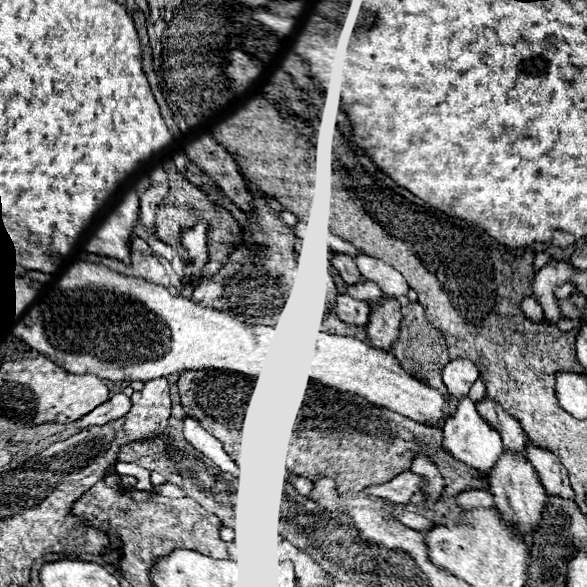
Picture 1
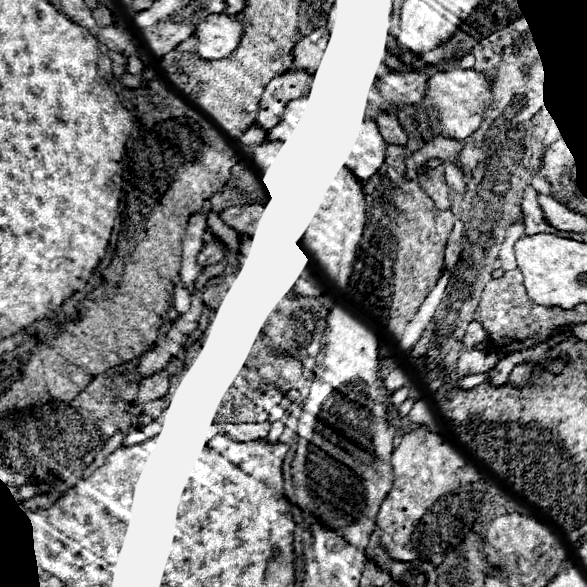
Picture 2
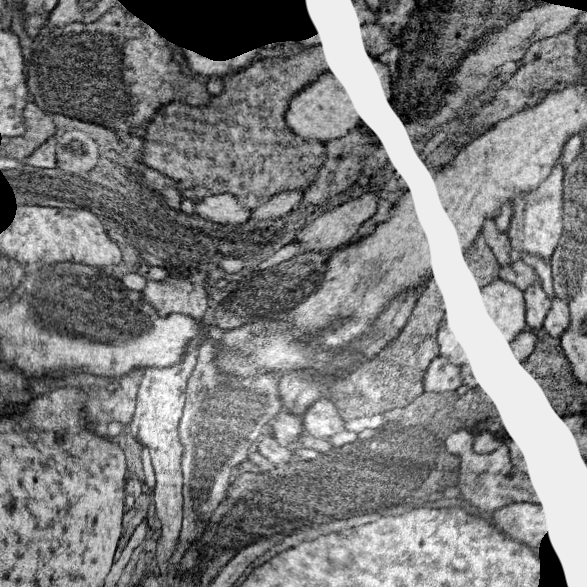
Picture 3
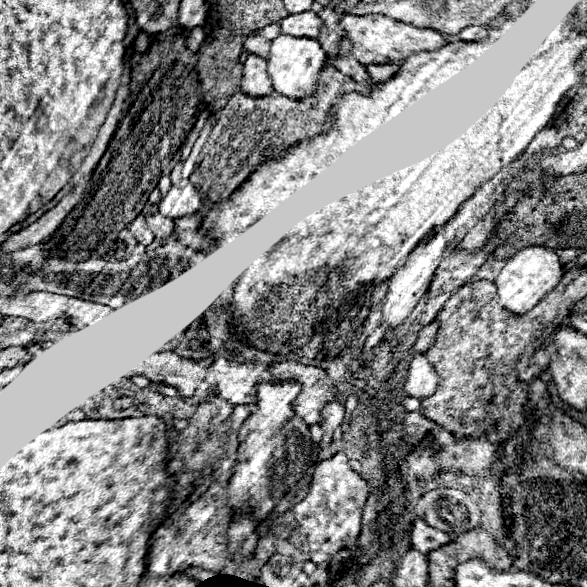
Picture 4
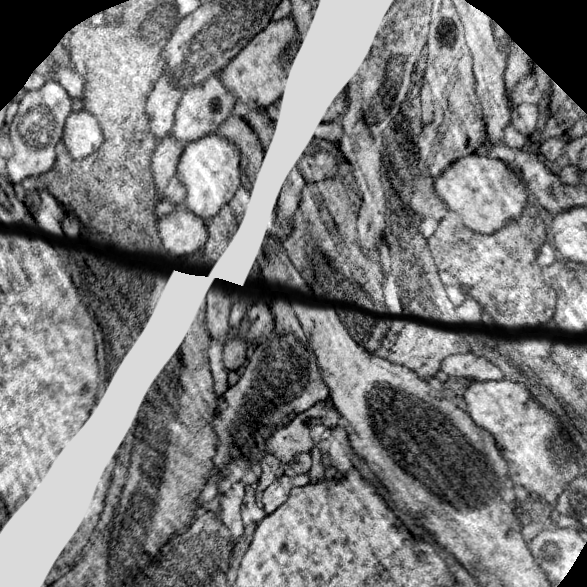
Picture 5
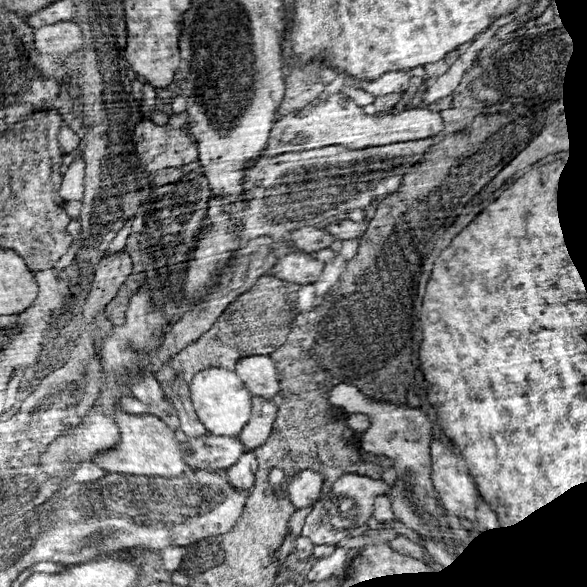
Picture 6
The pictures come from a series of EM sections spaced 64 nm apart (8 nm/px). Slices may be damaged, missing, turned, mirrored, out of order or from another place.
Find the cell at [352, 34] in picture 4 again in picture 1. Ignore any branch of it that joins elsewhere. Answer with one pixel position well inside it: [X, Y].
[487, 559]

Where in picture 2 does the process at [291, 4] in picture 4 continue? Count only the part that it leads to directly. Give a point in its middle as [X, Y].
[311, 52]

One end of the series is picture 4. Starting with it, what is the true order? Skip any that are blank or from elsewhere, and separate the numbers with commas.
4, 3, 6, 5, 1, 2

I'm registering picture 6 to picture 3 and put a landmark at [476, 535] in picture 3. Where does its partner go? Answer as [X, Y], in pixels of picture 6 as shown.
[463, 425]

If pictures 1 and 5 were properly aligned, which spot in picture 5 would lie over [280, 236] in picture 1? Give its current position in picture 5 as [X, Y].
[242, 392]

